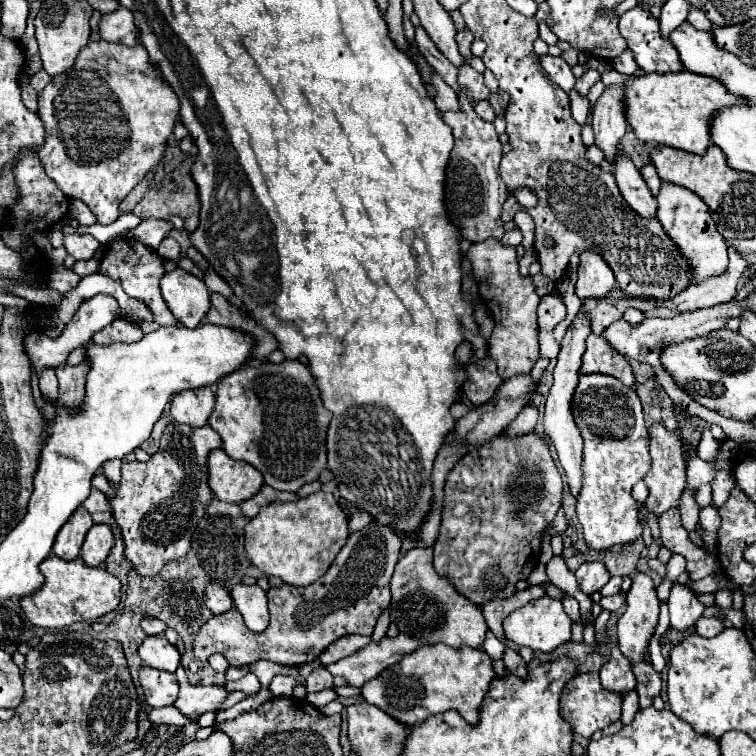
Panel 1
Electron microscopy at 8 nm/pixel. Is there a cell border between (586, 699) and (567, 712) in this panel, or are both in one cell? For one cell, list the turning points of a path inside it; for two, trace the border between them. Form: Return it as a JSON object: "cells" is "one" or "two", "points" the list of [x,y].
{"cells":"one","points":[[566,711]]}

